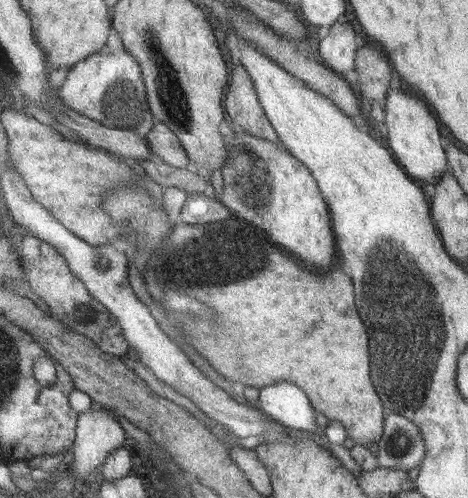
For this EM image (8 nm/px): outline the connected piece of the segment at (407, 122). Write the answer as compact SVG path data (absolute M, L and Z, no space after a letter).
M391 84L391 88L387 90L387 98L385 98L385 128L387 128L387 144L393 150L393 156L397 156L397 164L401 164L401 168L413 176L415 180L419 180L419 184L425 186L433 184L437 186L443 172L445 172L445 156L443 156L443 148L441 148L441 134L435 122L435 114L427 110L427 106L423 104L421 98L411 98L405 92L397 90L395 84Z

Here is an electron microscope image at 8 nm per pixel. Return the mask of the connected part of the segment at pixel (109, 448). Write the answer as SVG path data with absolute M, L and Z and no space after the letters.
M89 410L81 414L79 428L77 428L77 442L71 446L71 466L73 474L79 482L85 482L87 476L97 474L105 462L111 458L111 454L119 448L127 448L125 440L125 428L119 424L119 420L109 410Z

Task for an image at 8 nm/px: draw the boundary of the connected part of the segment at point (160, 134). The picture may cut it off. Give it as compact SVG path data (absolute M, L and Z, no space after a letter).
M163 122L155 124L153 132L147 134L147 140L149 140L149 146L151 146L155 158L159 158L175 168L181 168L181 170L185 170L185 166L189 166L189 162L191 162L189 152L183 148L181 140Z

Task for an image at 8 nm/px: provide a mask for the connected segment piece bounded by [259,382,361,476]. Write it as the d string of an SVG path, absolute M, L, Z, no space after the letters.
M277 382L273 386L259 390L259 408L277 424L285 428L295 430L307 430L315 432L327 448L333 452L333 456L341 462L345 470L349 470L353 476L361 472L357 462L349 456L349 450L343 448L343 444L333 444L325 438L325 432L315 426L315 408L309 404L309 396L301 388L297 388L291 382Z

